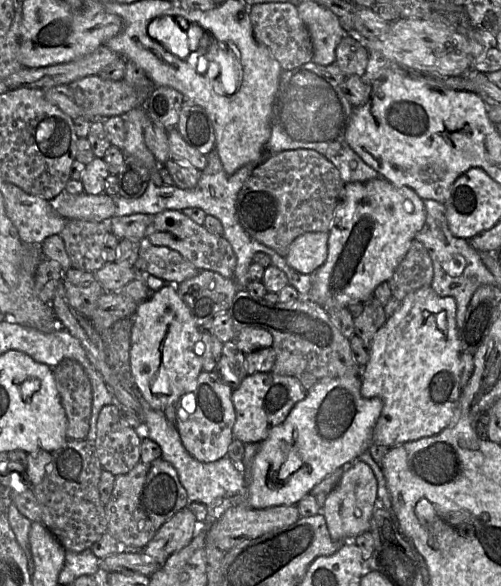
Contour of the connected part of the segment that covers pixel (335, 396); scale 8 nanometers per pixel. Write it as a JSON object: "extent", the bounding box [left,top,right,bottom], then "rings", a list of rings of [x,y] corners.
{"extent":[244,376,383,509],"rings":[[[345,376],[319,382],[308,390],[305,398],[294,405],[284,422],[274,427],[260,443],[250,470],[250,482],[245,488],[244,502],[255,509],[297,505],[325,477],[369,450],[383,402],[378,397],[362,397],[360,389],[361,376]]]}

